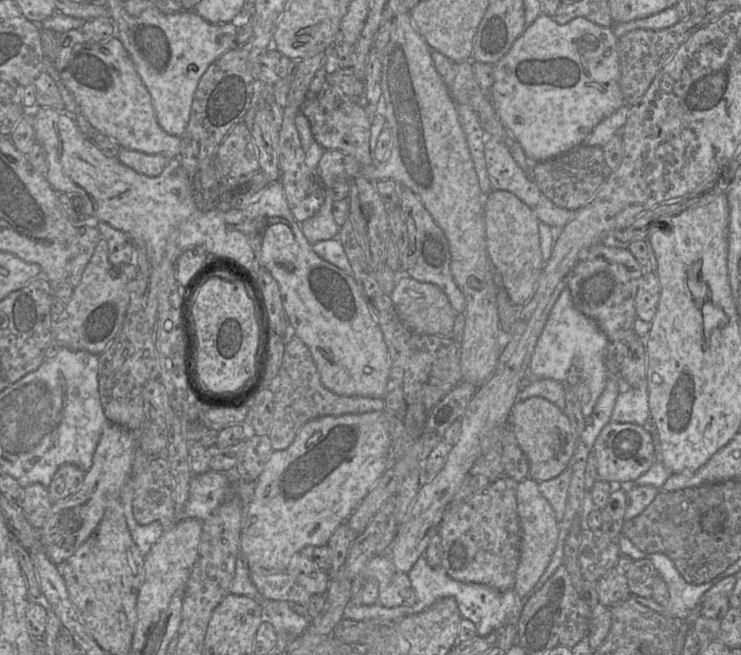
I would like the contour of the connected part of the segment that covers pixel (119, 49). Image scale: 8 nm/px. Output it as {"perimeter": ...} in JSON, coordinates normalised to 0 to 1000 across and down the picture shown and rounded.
{"perimeter":[[[108,44],[82,50],[77,58],[77,85],[72,99],[80,110],[86,130],[97,142],[105,171],[136,205],[157,215],[162,224],[196,235],[217,235],[225,243],[243,237],[244,209],[228,206],[213,189],[204,147],[158,55],[151,55],[138,64],[127,64],[116,58]]]}

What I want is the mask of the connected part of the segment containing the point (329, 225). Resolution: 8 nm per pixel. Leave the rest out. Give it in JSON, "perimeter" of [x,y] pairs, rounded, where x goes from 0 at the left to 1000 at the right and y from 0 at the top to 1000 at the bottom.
{"perimeter":[[[441,290],[441,298],[432,319],[405,342],[410,360],[420,374],[435,366],[456,363],[459,347],[449,331],[451,307],[447,292]]]}

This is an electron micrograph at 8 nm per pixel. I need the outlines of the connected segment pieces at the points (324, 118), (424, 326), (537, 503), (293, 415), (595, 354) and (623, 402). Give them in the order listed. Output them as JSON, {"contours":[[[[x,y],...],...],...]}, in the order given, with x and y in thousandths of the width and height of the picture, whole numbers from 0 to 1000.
{"contours":[[[[430,148],[416,150],[408,160],[406,173],[417,185],[424,214],[439,229],[452,227],[479,241],[487,252],[497,253],[505,249],[499,229],[499,194],[497,179],[487,153],[466,153],[449,169],[437,168],[430,157]]],[[[543,418],[526,449],[532,469],[543,492],[565,510],[610,515],[617,478],[609,467],[601,447],[588,435],[567,431]]],[[[715,728],[699,736],[696,769],[702,805],[702,847],[692,901],[704,915],[723,893],[744,855],[752,831],[754,797],[744,771],[729,753],[726,736]]],[[[398,511],[383,516],[383,542],[375,568],[375,592],[370,600],[368,640],[362,667],[368,689],[387,685],[405,653],[425,638],[518,627],[518,611],[493,605],[460,605],[440,594],[414,528]]],[[[767,440],[754,450],[741,484],[726,516],[717,544],[713,576],[717,579],[742,577],[754,583],[764,583],[771,559],[779,559],[783,576],[773,592],[779,605],[787,634],[794,638],[812,602],[822,577],[819,548],[826,540],[826,525],[811,505],[802,489],[783,476],[773,464]]],[[[873,580],[857,592],[842,591],[831,609],[825,644],[856,646],[864,650],[877,640]]]]}

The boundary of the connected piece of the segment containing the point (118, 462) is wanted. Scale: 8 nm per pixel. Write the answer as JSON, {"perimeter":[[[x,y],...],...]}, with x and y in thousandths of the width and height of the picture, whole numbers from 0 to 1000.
{"perimeter":[[[146,647],[138,658],[126,693],[124,711],[105,748],[92,759],[70,769],[62,794],[53,809],[54,826],[65,852],[84,864],[107,834],[132,805],[147,769],[162,762],[162,754],[178,721],[184,667],[159,649]]]}

